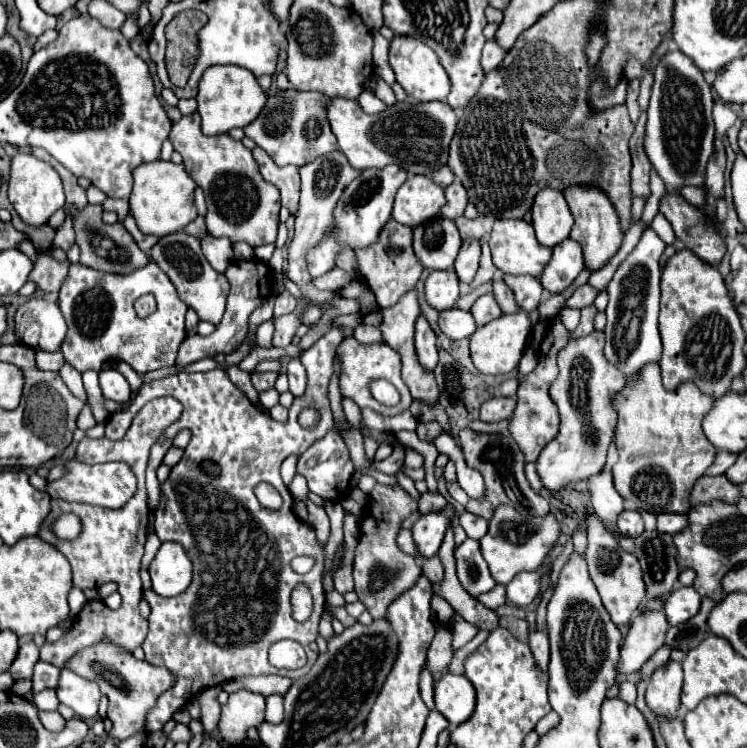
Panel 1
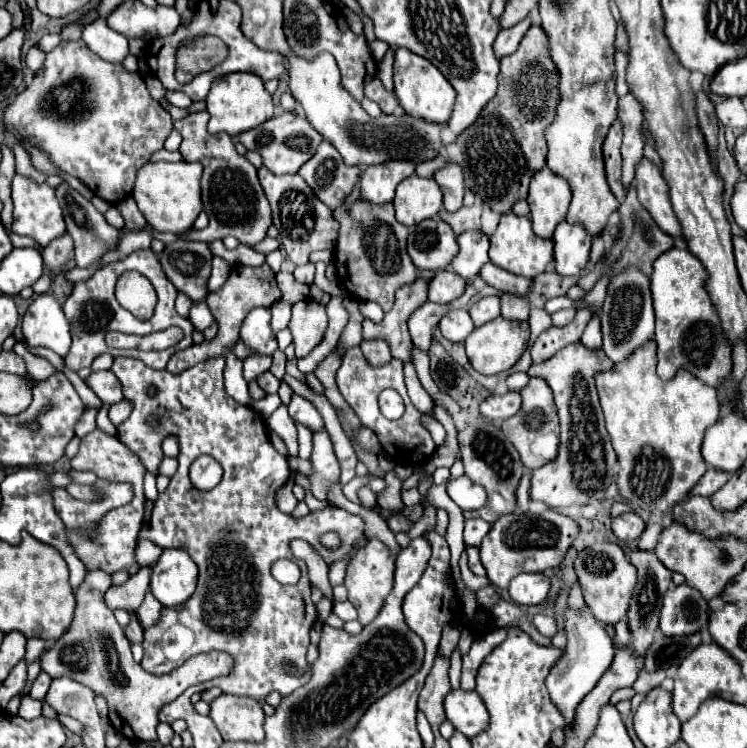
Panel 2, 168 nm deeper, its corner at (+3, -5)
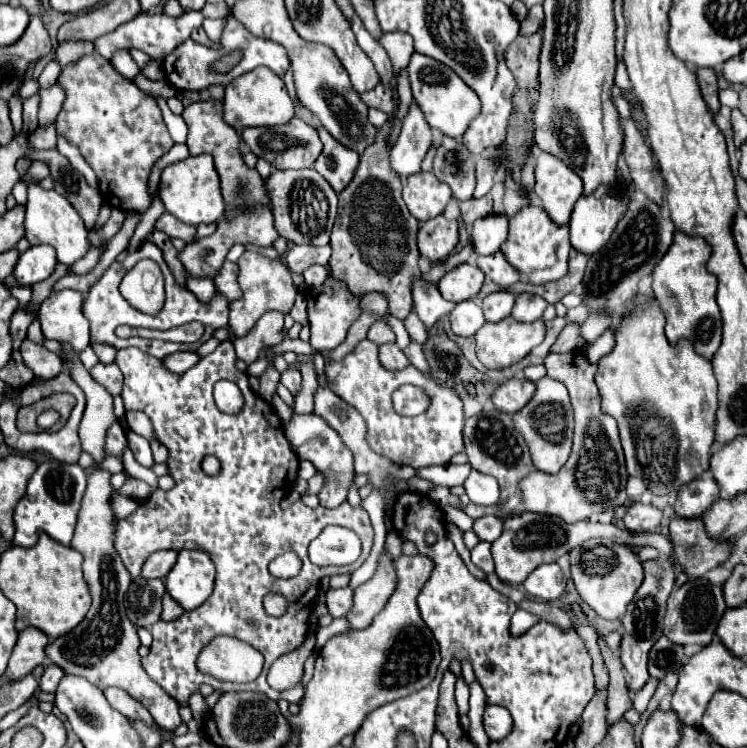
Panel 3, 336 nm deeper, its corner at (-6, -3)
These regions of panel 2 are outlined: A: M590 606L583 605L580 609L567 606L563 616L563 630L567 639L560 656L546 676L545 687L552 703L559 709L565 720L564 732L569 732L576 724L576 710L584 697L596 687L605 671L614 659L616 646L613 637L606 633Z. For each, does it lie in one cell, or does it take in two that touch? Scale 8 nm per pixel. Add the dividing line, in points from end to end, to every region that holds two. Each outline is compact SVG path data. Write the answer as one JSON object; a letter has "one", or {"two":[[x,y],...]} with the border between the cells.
{"A":"one"}

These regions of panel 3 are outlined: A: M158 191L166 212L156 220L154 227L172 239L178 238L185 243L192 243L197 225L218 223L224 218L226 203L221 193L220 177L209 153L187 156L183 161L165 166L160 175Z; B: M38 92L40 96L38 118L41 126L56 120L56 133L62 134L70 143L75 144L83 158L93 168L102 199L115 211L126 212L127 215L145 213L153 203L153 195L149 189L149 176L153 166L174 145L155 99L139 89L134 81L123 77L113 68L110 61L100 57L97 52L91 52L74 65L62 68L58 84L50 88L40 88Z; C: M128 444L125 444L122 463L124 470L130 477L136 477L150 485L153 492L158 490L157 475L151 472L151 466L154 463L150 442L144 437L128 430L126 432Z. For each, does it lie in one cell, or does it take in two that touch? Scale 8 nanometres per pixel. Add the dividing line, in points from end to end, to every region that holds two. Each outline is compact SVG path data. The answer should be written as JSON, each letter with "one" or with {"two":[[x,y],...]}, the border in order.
{"A":{"two":[[165,212],[169,212],[184,222],[195,226]]},"B":{"two":[[58,83],[64,90],[65,97],[56,119]]},"C":{"two":[[128,444],[134,458],[140,464],[149,468]]}}

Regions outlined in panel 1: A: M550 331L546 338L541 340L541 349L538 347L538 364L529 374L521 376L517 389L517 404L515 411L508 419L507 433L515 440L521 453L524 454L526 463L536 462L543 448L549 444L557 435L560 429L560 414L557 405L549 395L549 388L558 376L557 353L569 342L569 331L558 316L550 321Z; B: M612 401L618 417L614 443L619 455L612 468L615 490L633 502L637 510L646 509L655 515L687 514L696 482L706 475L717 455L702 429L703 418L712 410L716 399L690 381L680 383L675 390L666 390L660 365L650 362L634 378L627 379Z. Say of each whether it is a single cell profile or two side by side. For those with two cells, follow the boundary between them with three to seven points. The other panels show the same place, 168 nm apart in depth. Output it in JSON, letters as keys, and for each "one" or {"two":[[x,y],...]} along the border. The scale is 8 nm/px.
{"A":"one","B":"one"}

